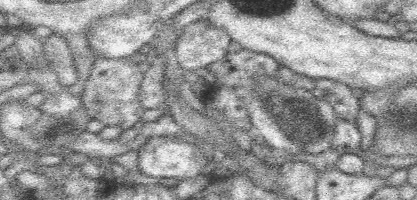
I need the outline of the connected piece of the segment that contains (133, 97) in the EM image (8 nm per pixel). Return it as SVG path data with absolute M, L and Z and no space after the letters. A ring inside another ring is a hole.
M140 52L123 59L95 59L87 87L80 95L82 106L88 109L91 118L101 120L105 126L116 125L124 130L143 118L146 109L139 102L139 89L151 65L148 59L148 55Z

